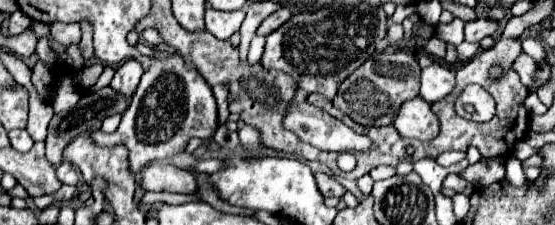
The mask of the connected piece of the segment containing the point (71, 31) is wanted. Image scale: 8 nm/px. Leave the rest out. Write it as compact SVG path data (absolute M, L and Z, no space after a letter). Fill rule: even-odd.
M50 24L50 30L52 30L52 38L62 44L64 48L72 46L72 44L78 44L80 42L80 26L78 24Z

